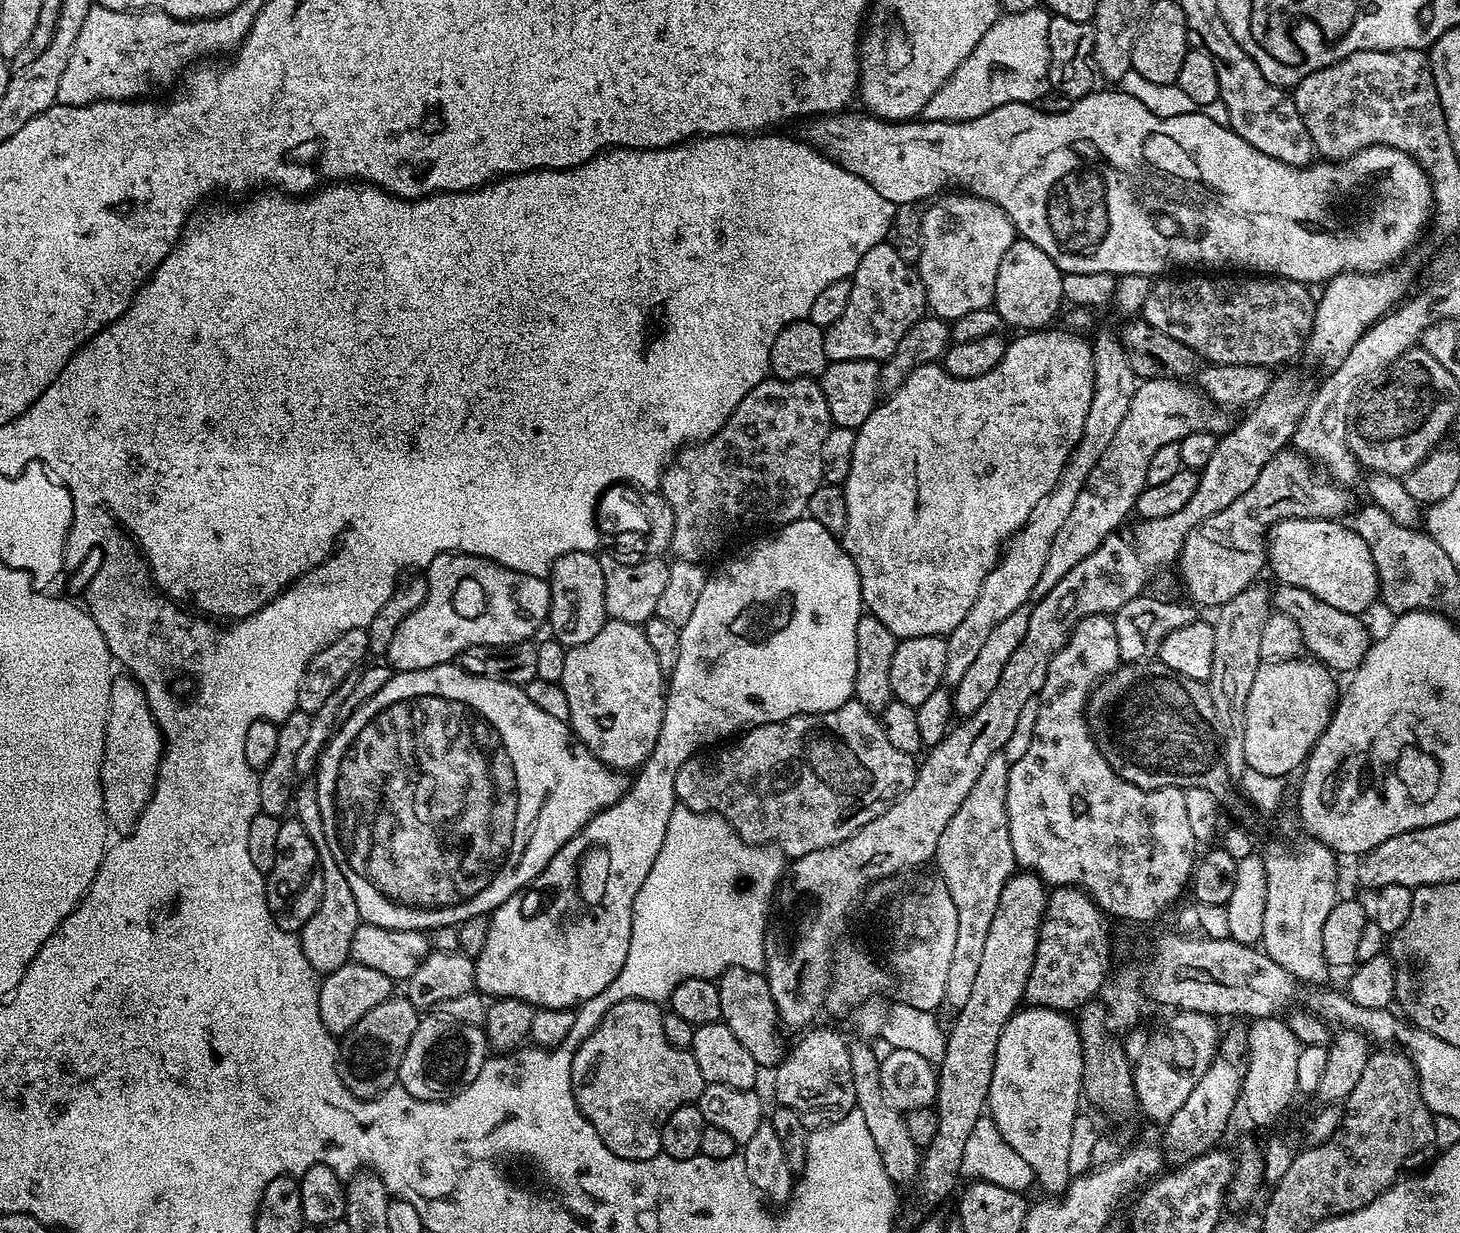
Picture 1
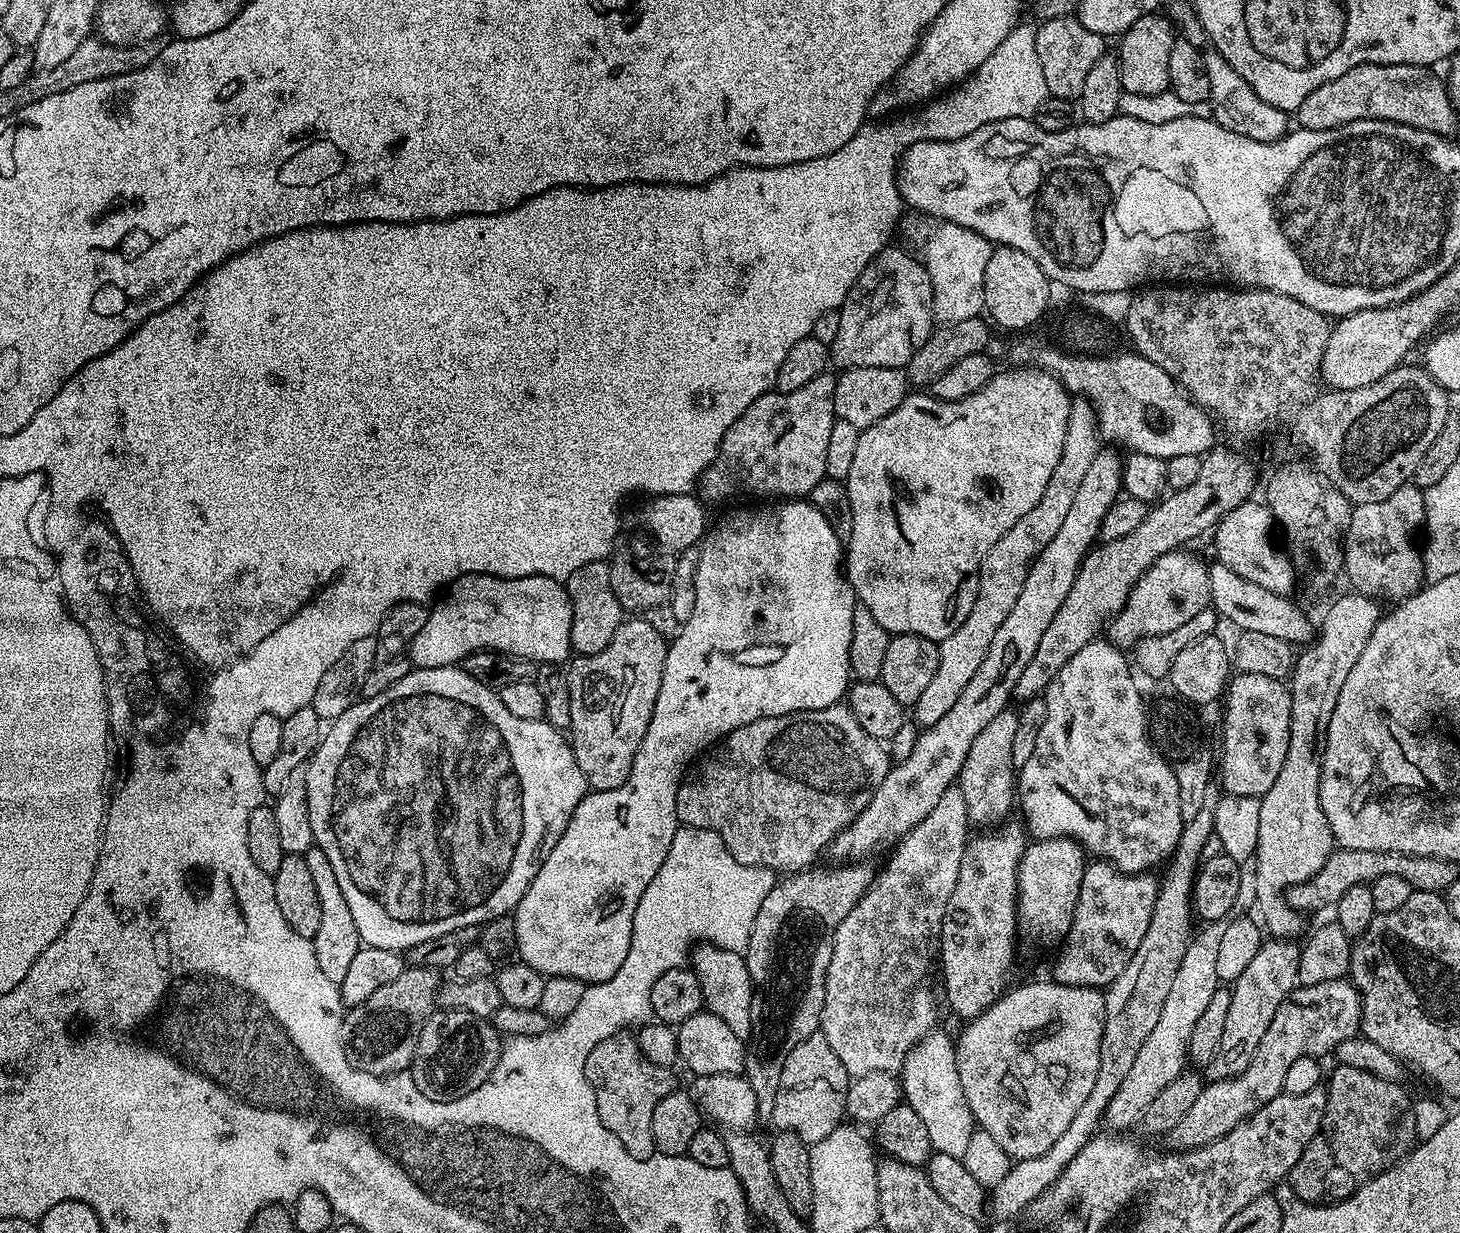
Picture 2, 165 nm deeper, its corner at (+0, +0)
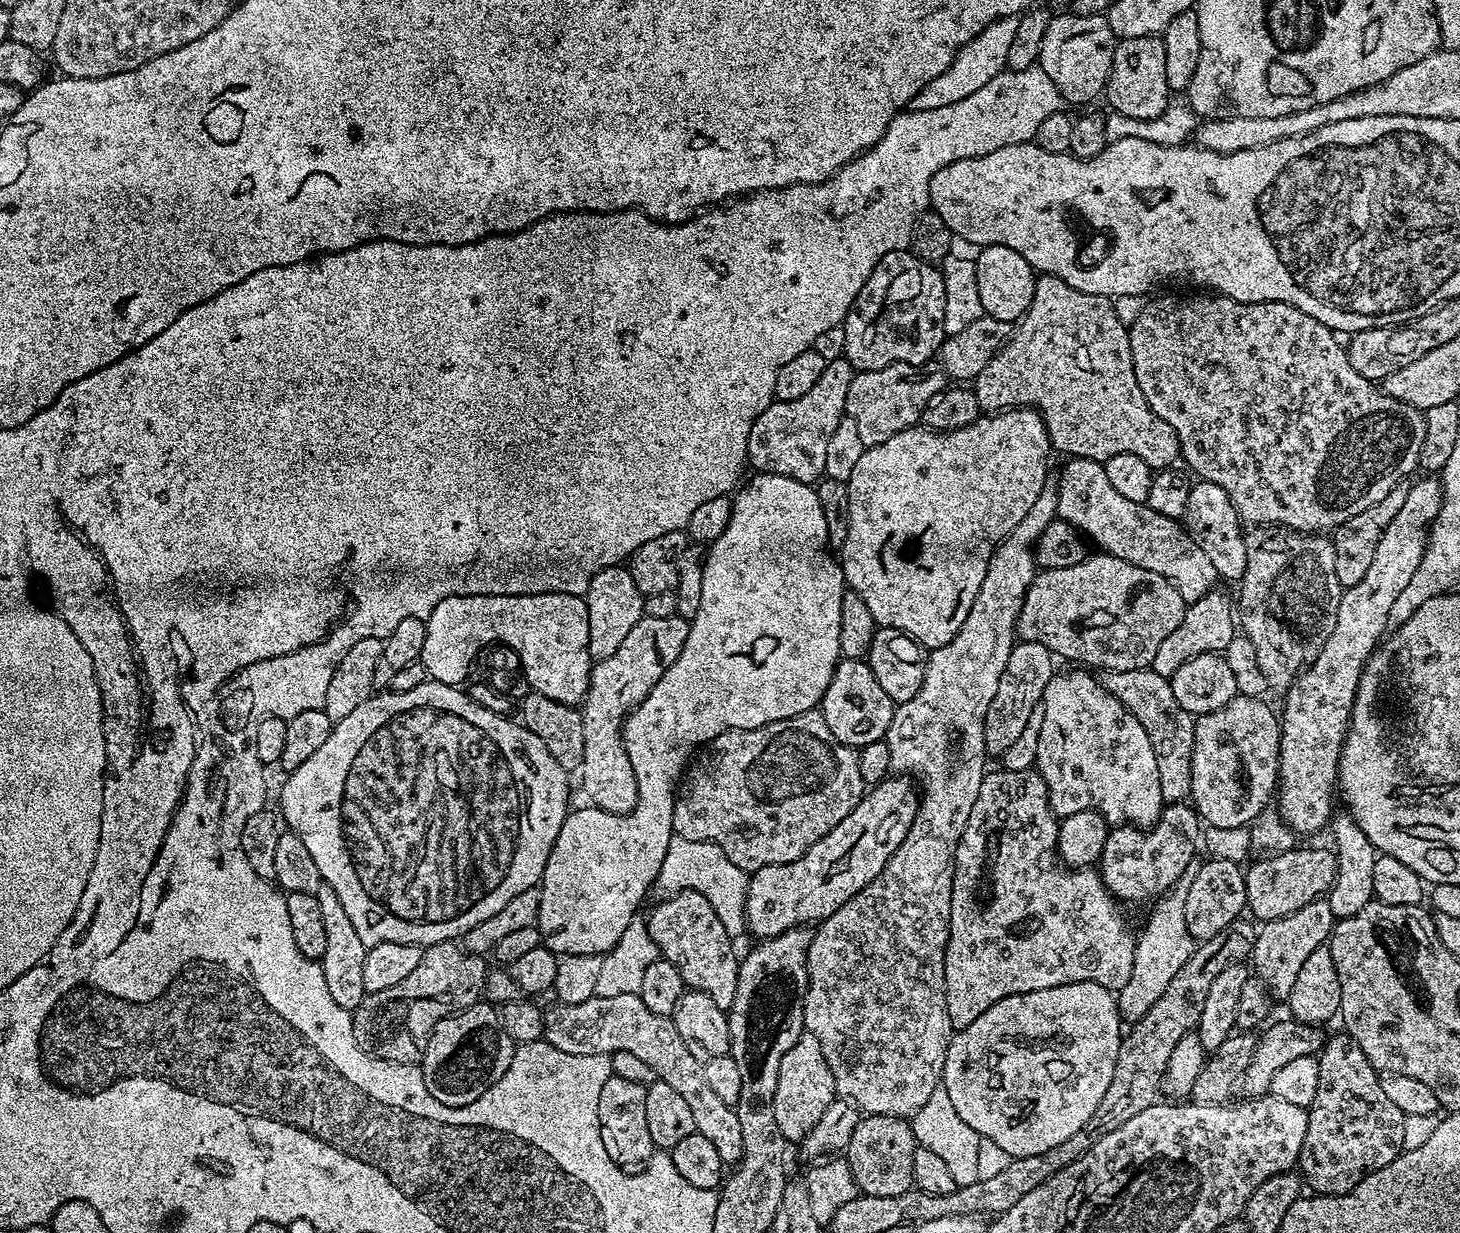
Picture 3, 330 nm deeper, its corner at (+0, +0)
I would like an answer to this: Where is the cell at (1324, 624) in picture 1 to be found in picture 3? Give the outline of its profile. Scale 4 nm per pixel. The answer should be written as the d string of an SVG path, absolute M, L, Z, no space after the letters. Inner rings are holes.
M1078 456L1067 463L1060 472L1060 480L1055 481L1059 519L1076 528L1093 545L1096 543L1101 553L1142 566L1142 570L1162 574L1185 605L1193 604L1217 587L1218 577L1209 556L1200 549L1198 542L1194 542L1194 538L1190 538L1180 520L1166 518L1150 510L1147 504L1130 502L1130 498L1118 494L1110 478L1106 478L1101 461Z

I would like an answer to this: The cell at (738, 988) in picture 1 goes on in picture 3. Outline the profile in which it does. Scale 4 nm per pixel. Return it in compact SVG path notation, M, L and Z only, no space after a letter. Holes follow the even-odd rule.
M686 890L664 898L652 908L646 927L654 938L657 951L663 959L678 966L685 985L693 992L707 994L719 1008L731 1008L734 994L738 994L738 970L741 957L736 956L734 938L722 926L722 918L700 892Z

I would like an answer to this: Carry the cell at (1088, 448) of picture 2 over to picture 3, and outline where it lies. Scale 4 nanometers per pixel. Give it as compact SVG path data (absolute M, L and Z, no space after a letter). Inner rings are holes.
M1049 482L1044 485L1042 494L1038 494L1034 506L1030 506L1026 518L1022 518L1022 522L1018 522L1018 526L1014 526L1014 530L1010 530L1007 538L993 550L990 562L986 566L986 578L982 578L982 586L978 586L978 598L974 598L974 606L970 606L970 614L966 614L966 622L962 622L958 634L954 634L954 638L950 642L946 642L946 646L933 648L927 653L926 674L922 678L922 686L918 689L918 694L914 694L914 698L910 698L910 702L902 702L893 707L890 726L883 738L890 750L891 771L912 777L920 791L920 809L902 842L902 846L898 846L898 850L894 850L894 854L882 870L882 874L878 874L878 878L874 878L870 882L870 886L866 886L858 894L854 894L854 898L850 898L850 902L846 902L846 906L834 910L834 914L819 921L818 927L812 934L808 951L808 989L804 995L804 1027L810 1034L814 1034L814 1038L818 1038L818 1046L822 1046L822 1054L826 1054L826 1066L830 1066L830 1074L834 1074L837 1097L855 1104L864 1114L910 1118L915 1112L922 1110L922 1106L926 1106L930 1094L934 1094L934 1090L941 1087L942 1084L946 1050L954 1035L950 1014L946 1010L944 959L946 958L948 931L950 930L950 890L954 878L956 851L958 850L958 842L962 838L962 830L966 830L966 822L970 822L970 810L974 810L974 798L978 798L978 786L982 786L986 775L986 767L984 768L984 760L986 761L984 750L986 710L990 710L990 701L994 698L994 693L998 691L998 678L1002 678L1002 670L1006 670L1006 662L1010 658L1014 641L1017 639L1018 614L1022 610L1026 590L1038 571L1033 548L1036 545L1036 540L1046 530L1046 526L1049 526L1052 520L1057 519L1057 510L1056 485Z

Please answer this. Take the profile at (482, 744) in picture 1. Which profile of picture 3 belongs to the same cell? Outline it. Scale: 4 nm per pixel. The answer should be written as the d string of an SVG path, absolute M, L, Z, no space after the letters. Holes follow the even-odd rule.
M427 678L420 686L416 686L412 690L402 690L401 692L377 691L369 696L366 702L362 702L362 706L358 706L350 714L346 714L346 718L335 721L330 738L326 738L326 742L322 742L322 746L318 746L318 750L314 750L314 755L306 758L306 762L302 762L302 766L298 766L293 772L287 773L286 779L288 781L280 788L278 811L284 817L287 831L298 834L298 838L302 838L306 850L310 850L310 858L314 858L314 866L318 866L321 881L330 885L334 890L334 894L338 894L338 902L342 902L342 906L346 909L346 915L350 917L350 922L354 922L354 930L358 930L358 938L362 938L365 948L373 948L374 945L382 942L406 942L407 944L427 946L437 944L443 940L455 941L457 938L463 937L464 932L478 926L478 922L498 914L498 910L502 910L502 906L506 906L506 902L510 902L510 898L522 894L522 890L530 890L539 885L540 879L544 876L546 870L546 862L550 858L550 850L558 838L558 830L562 830L562 822L567 818L570 811L570 805L568 805L568 776L569 773L564 767L558 762L554 762L554 754L550 754L550 750L546 750L546 746L542 746L542 738L538 738L538 734L534 734L529 728L525 728L523 723L506 716L494 714L494 710L486 710L486 706L478 706L478 702L474 702L474 698L470 698L463 687L454 684L443 684L437 680Z

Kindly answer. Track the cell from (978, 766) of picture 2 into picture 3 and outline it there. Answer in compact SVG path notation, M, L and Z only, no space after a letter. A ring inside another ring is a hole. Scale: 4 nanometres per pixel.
M1020 642L1013 647L1006 670L1002 670L1002 678L998 678L998 691L990 701L990 710L986 710L984 750L989 757L1003 757L1022 730L1026 730L1026 722L1030 722L1030 714L1043 701L1046 686L1054 674L1052 663L1052 651L1038 642Z

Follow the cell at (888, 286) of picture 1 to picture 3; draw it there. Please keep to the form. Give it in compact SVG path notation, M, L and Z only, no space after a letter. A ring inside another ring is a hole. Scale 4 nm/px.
M908 250L886 254L874 266L870 278L866 278L866 286L862 286L844 320L846 350L843 359L849 360L856 372L882 370L891 364L927 364L939 353L944 340L945 310L944 273L939 267L919 260Z

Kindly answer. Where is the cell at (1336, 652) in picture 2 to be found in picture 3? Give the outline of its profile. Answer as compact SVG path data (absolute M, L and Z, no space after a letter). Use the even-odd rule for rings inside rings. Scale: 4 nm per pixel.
M1424 478L1409 487L1402 510L1384 528L1370 562L1370 570L1358 586L1343 589L1338 618L1326 646L1299 678L1283 693L1284 712L1280 716L1280 774L1278 811L1284 823L1297 834L1320 832L1329 827L1334 815L1332 795L1338 792L1340 751L1364 666L1389 631L1388 615L1394 598L1414 578L1418 562L1428 545L1428 530L1444 501L1444 491L1436 478Z

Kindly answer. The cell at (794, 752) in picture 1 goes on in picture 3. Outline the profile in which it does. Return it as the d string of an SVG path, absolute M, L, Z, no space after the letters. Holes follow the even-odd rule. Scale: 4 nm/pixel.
M819 710L803 712L794 718L770 722L757 728L731 728L729 732L718 734L718 738L714 738L699 749L698 755L689 763L676 793L672 830L675 835L687 840L717 844L726 854L726 858L730 858L730 862L734 862L734 866L751 874L757 872L762 866L789 864L802 858L802 854L806 854L806 850L810 850L810 846L814 846L814 842L826 838L826 834L830 834L830 830L834 830L834 826L838 826L838 822L842 822L842 818L846 818L846 814L850 814L850 810L854 810L854 806L858 806L865 791L866 785L862 772L858 770L857 749L838 742L838 738L834 738L834 734L830 734L830 726L826 726L824 715Z

